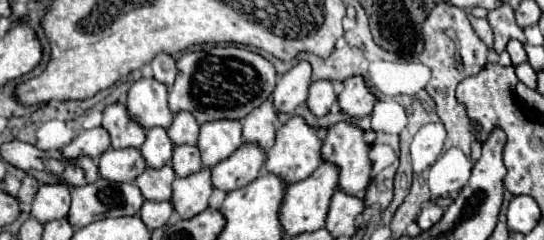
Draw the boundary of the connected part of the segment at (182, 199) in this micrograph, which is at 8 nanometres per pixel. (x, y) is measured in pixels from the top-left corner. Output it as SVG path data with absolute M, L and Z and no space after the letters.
M201 169L189 177L177 177L173 181L171 203L181 219L191 219L207 209L207 201L213 193L209 169Z

